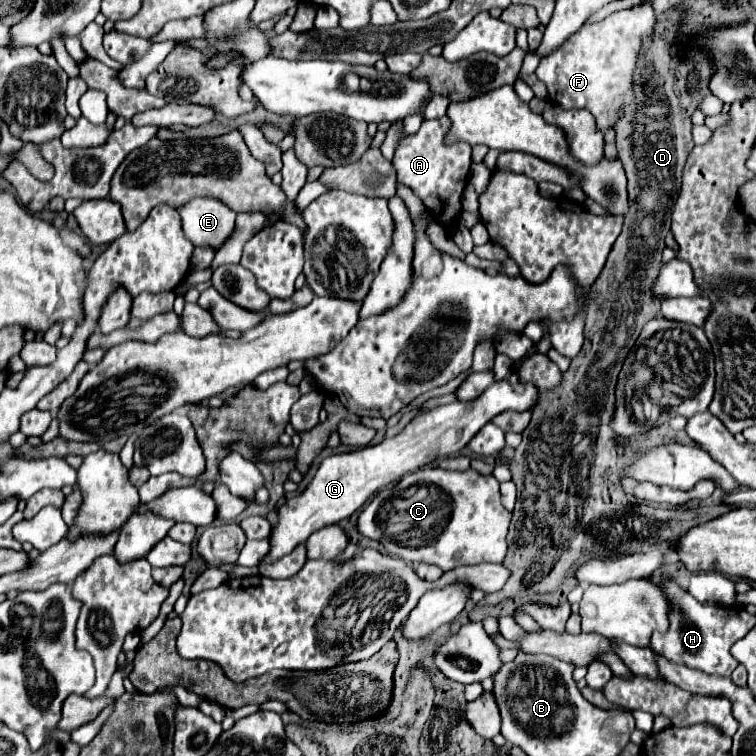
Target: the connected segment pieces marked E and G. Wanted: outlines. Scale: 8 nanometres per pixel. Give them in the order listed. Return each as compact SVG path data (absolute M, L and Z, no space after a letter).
M192 199L178 211L186 239L214 251L224 245L236 219L236 213L218 199Z
M510 373L506 379L496 381L472 401L454 401L450 405L434 407L416 415L406 429L392 439L384 439L378 445L366 445L350 453L336 453L324 459L308 487L278 507L278 521L270 535L270 551L262 563L276 563L304 543L316 529L350 517L376 491L398 481L402 475L430 465L434 459L456 455L494 415L504 411L524 411L536 403L536 395L538 391L532 387L532 383L522 383L516 373Z

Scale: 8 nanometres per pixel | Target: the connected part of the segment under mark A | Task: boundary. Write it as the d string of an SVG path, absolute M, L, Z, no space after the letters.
M448 117L424 121L418 133L408 135L404 143L398 145L392 163L398 171L398 181L410 187L414 195L422 199L426 209L446 231L454 231L456 221L462 213L462 191L468 183L468 173L472 165L472 147L468 147L468 143L446 145L444 135L448 133L448 129L450 129Z

